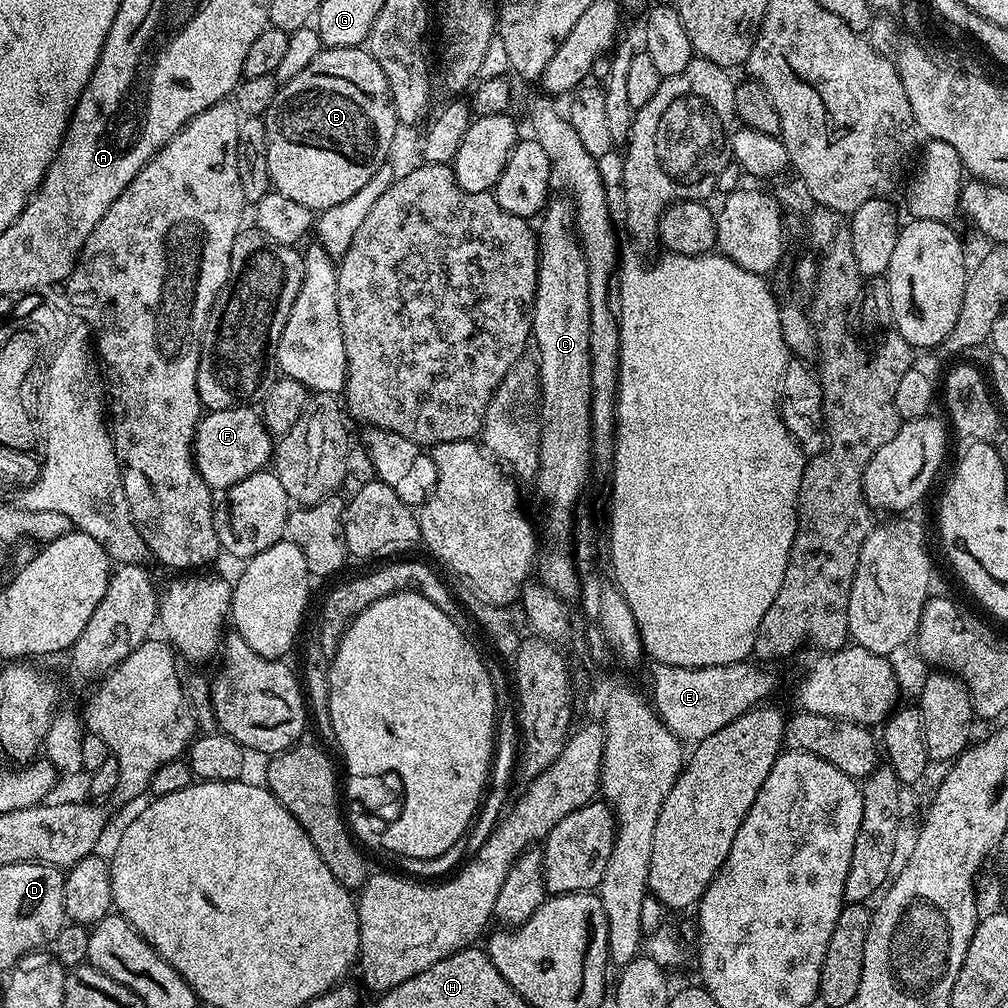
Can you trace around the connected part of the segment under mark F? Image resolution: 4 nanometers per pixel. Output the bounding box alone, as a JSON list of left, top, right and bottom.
[192,406,274,490]

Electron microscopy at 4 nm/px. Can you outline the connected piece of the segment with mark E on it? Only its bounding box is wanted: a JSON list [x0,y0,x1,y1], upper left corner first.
[648,662,776,742]

